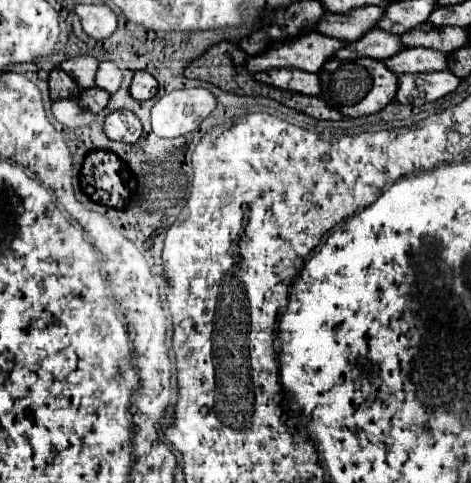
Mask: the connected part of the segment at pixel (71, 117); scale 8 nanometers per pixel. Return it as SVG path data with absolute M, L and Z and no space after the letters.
M58 99L52 103L52 115L66 127L78 129L84 125L90 125L94 121L94 113L80 109L76 101L72 99Z

